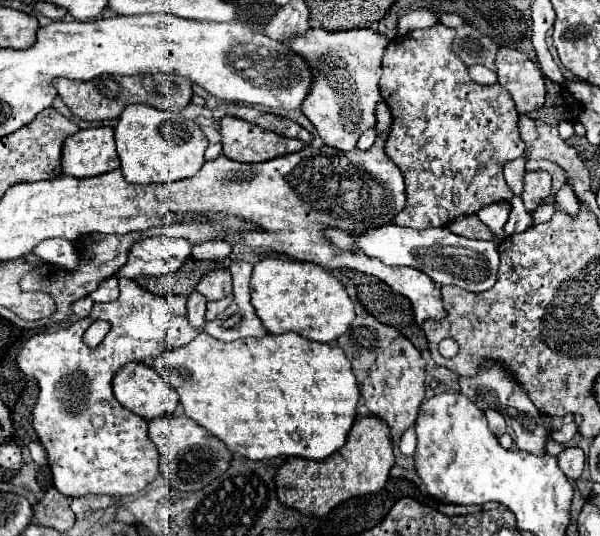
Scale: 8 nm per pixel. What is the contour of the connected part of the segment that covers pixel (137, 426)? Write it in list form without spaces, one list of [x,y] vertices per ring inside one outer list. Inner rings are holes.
[[[119,279],[119,297],[111,303],[95,303],[93,311],[87,319],[79,319],[71,323],[69,327],[57,329],[53,333],[45,331],[35,337],[31,337],[19,357],[17,365],[21,371],[29,377],[35,377],[39,383],[39,399],[33,409],[33,427],[41,439],[41,445],[47,451],[49,467],[53,473],[55,487],[67,495],[67,497],[83,497],[83,495],[133,495],[143,491],[157,475],[159,475],[159,453],[155,449],[155,443],[147,435],[147,421],[131,413],[129,409],[123,409],[119,401],[113,395],[111,381],[113,375],[131,361],[153,361],[161,353],[183,347],[189,341],[197,337],[197,329],[189,325],[187,317],[177,317],[171,313],[169,303],[161,295],[153,295],[141,285],[133,283],[133,279]],[[103,319],[111,323],[111,331],[103,339],[101,345],[95,349],[87,347],[81,339],[83,331],[95,321]]]

